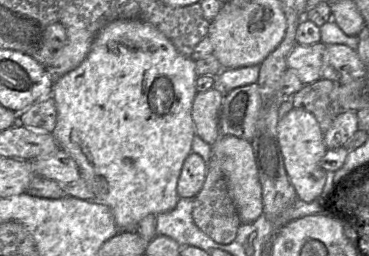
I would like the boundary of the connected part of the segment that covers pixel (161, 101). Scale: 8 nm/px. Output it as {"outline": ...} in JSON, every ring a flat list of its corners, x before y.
{"outline":[[115,20,98,32,83,62,54,83,57,123,53,136,77,163,94,194,94,200,85,201,107,205,120,231,135,231,145,216,176,207,178,178,194,137,191,109,196,79,195,61,181,56,155,27,139,20]]}

